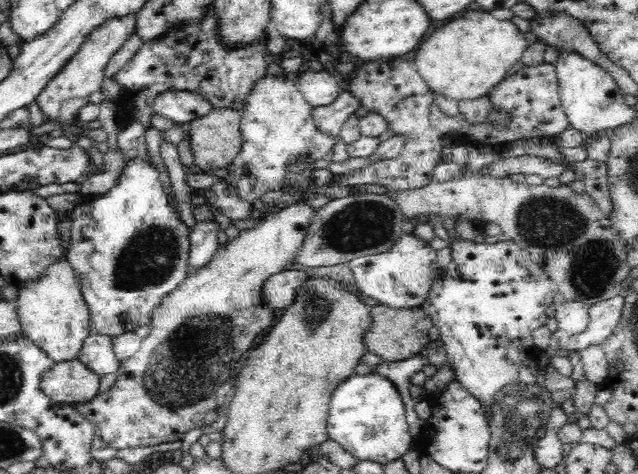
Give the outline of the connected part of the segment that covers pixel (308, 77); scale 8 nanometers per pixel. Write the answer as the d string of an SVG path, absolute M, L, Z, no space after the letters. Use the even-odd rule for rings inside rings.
M302 69L295 80L297 88L312 107L331 104L340 93L340 79L330 70L312 71Z

